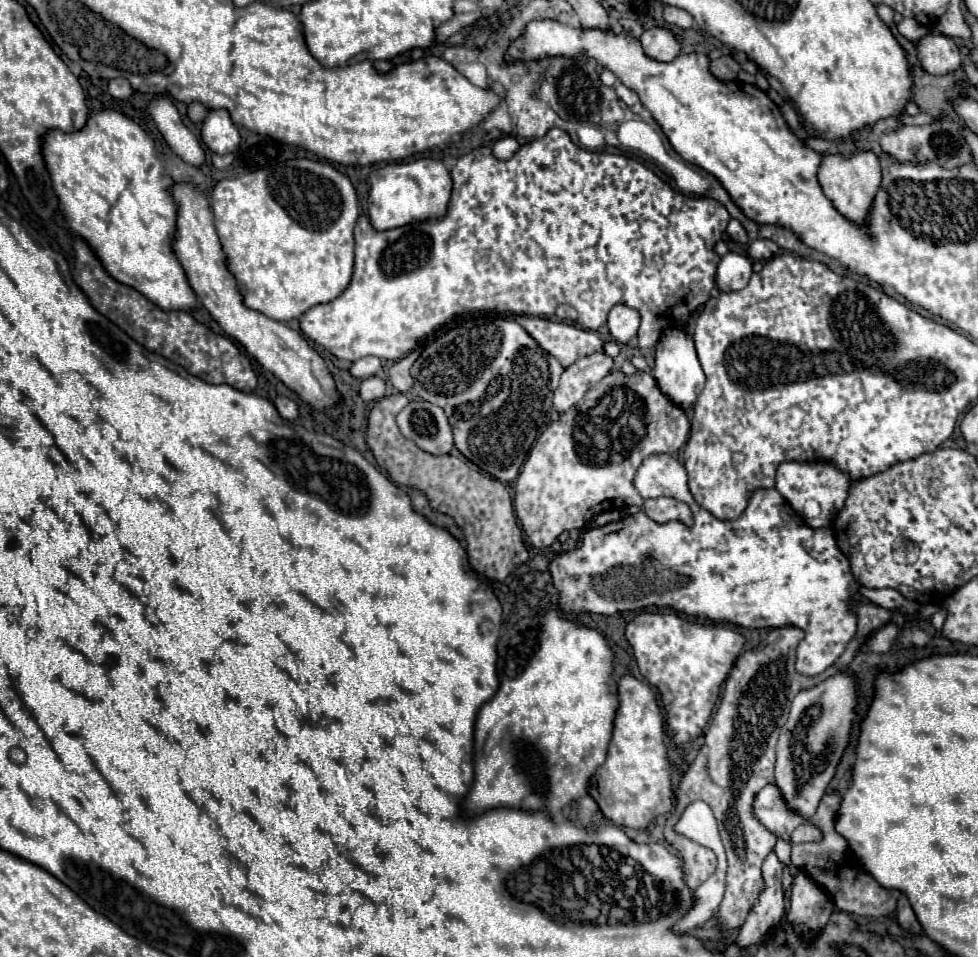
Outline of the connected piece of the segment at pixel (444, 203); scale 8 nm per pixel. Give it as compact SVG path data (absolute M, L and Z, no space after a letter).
M418 158L406 164L386 164L370 174L368 216L376 230L400 228L418 220L438 220L438 216L446 216L450 192L450 172L440 160Z

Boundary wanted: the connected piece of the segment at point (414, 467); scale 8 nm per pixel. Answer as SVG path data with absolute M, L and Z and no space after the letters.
M398 392L392 396L384 396L370 410L366 442L378 466L388 472L392 482L422 490L428 496L430 506L434 510L454 518L466 540L470 568L476 574L486 576L490 580L504 580L528 560L528 550L524 546L522 530L516 522L506 486L492 476L484 476L468 468L468 464L456 456L432 456L420 450L412 440L406 440L396 426L396 414L406 404L406 394Z

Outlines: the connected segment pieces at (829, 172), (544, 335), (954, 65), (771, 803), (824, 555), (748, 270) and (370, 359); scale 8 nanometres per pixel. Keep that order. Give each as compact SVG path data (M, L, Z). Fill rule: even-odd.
M858 152L850 158L826 156L822 158L822 164L818 168L818 180L828 200L842 216L846 216L846 220L850 220L856 226L868 224L870 208L874 206L874 196L882 182L882 168L874 152Z
M538 316L514 318L546 352L550 352L566 368L580 356L588 356L602 350L602 340L596 332L584 330L576 324L556 322Z
M928 34L918 44L918 60L922 68L930 74L942 76L952 74L962 66L960 50L952 38L942 34Z
M768 784L758 792L758 796L754 796L754 816L758 816L758 822L764 828L770 828L770 832L774 832L780 840L788 840L790 844L792 844L790 840L792 832L802 822L800 816L792 814L786 808L780 790L774 784Z
M668 454L646 458L634 478L634 486L641 489L646 498L668 496L686 502L692 510L694 524L658 524L650 520L644 512L638 512L600 528L588 528L584 544L580 548L558 554L548 564L554 588L560 594L558 604L562 612L594 612L610 616L614 612L640 612L656 606L670 608L672 612L682 612L686 616L696 616L720 624L734 624L742 628L798 626L806 632L806 638L800 642L796 653L796 670L800 674L816 676L836 662L836 658L844 652L846 644L856 632L856 618L848 602L856 594L858 582L852 576L850 564L846 556L842 556L842 550L838 548L834 532L830 528L810 528L804 518L798 516L798 512L794 512L794 508L780 496L776 488L756 490L750 496L748 508L738 520L718 520L694 502L688 490L688 476L684 464Z
M728 252L722 256L716 272L716 286L720 292L742 290L752 276L752 260L742 254Z
M366 356L366 358L360 358L356 360L352 366L350 366L350 374L354 378L370 378L374 374L378 374L382 370L382 364L376 356Z

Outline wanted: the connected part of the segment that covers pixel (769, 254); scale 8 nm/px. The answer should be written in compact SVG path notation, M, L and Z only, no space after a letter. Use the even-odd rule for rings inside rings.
M754 240L750 244L750 250L748 250L750 258L752 260L760 260L760 262L772 260L778 252L780 252L780 248L772 240Z

